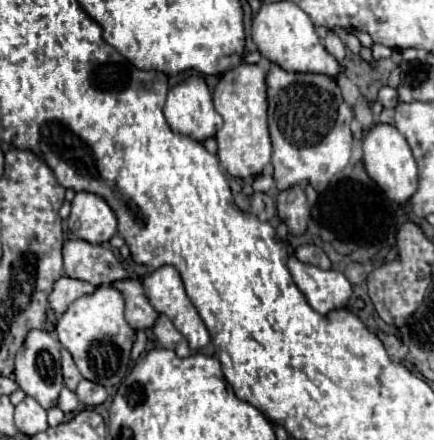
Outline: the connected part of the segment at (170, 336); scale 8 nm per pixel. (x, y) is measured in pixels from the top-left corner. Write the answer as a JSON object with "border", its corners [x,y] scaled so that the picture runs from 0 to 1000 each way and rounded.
{"border":[[[373,711],[364,716],[364,725],[359,725],[355,743],[350,743],[350,757],[359,761],[359,770],[369,775],[373,789],[401,793],[415,811],[433,811],[433,807],[447,802],[447,798],[433,789],[424,761],[401,743],[401,734],[396,734],[392,725],[387,725],[382,716],[373,716]]]}

